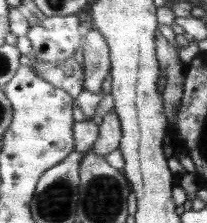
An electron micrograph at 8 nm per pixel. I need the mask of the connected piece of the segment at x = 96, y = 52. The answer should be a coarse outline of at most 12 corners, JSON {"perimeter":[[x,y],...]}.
{"perimeter":[[94,24],[84,38],[85,89],[104,93],[111,47]]}

